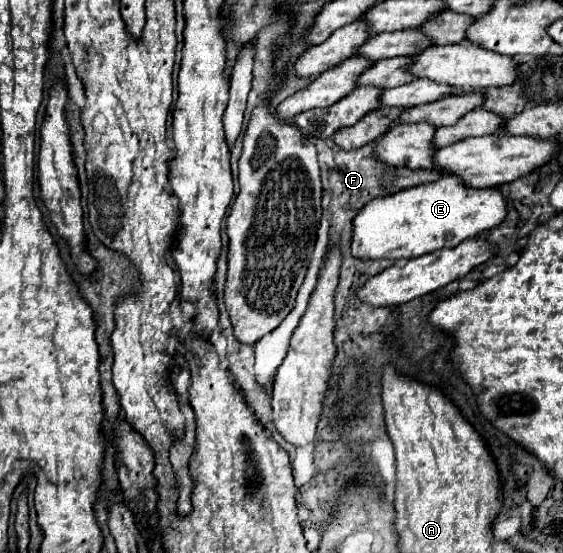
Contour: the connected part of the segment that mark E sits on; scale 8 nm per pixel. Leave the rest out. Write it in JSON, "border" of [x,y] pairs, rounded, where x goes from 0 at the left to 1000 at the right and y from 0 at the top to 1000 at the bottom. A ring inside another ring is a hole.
{"border":[[[803,318],[782,322],[764,333],[746,333],[735,340],[721,340],[703,347],[700,354],[682,354],[654,365],[639,387],[629,394],[629,430],[625,430],[625,459],[636,467],[742,467],[750,459],[782,452],[782,448],[810,448],[817,438],[831,430],[845,430],[853,420],[888,409],[902,387],[899,358],[881,340],[824,340],[817,325],[803,325]]]}

